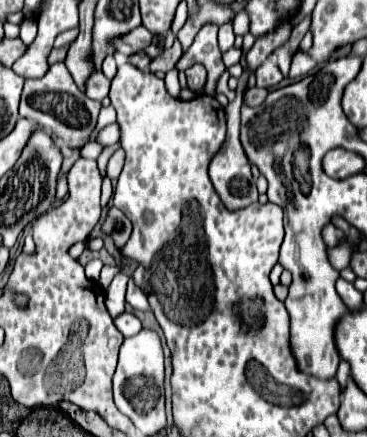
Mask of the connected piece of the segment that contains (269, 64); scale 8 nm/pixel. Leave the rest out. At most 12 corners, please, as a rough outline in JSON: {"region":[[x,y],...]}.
{"region":[[273,54],[257,68],[256,86],[273,88],[283,80]]}

